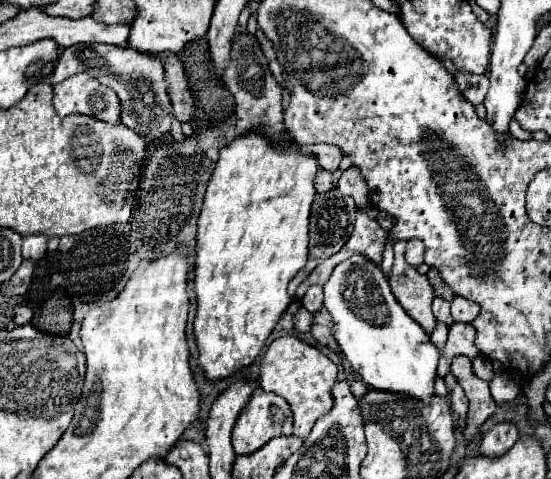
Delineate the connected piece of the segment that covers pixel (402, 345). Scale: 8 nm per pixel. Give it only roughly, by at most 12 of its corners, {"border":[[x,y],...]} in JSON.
{"border":[[340,263],[324,307],[370,389],[432,401],[440,351],[378,265]]}

